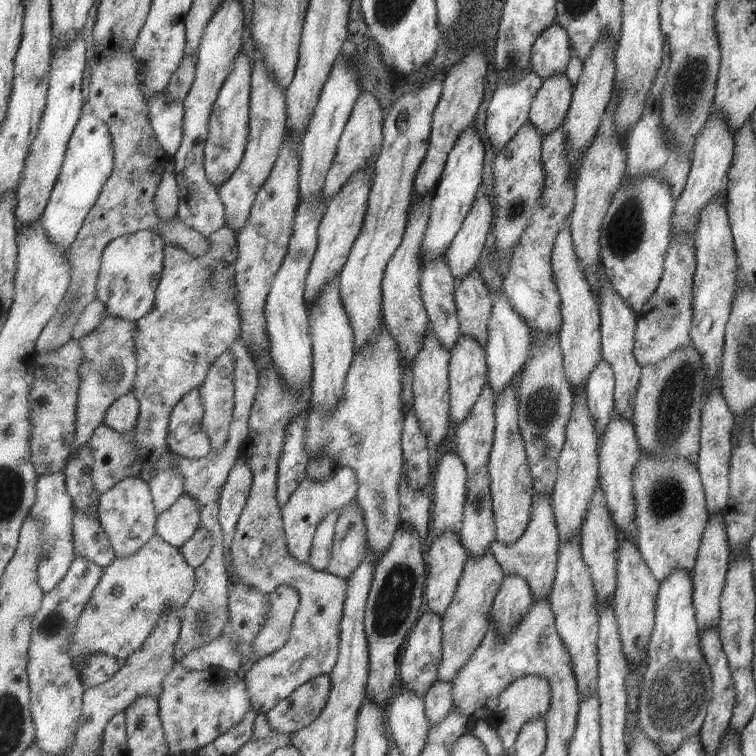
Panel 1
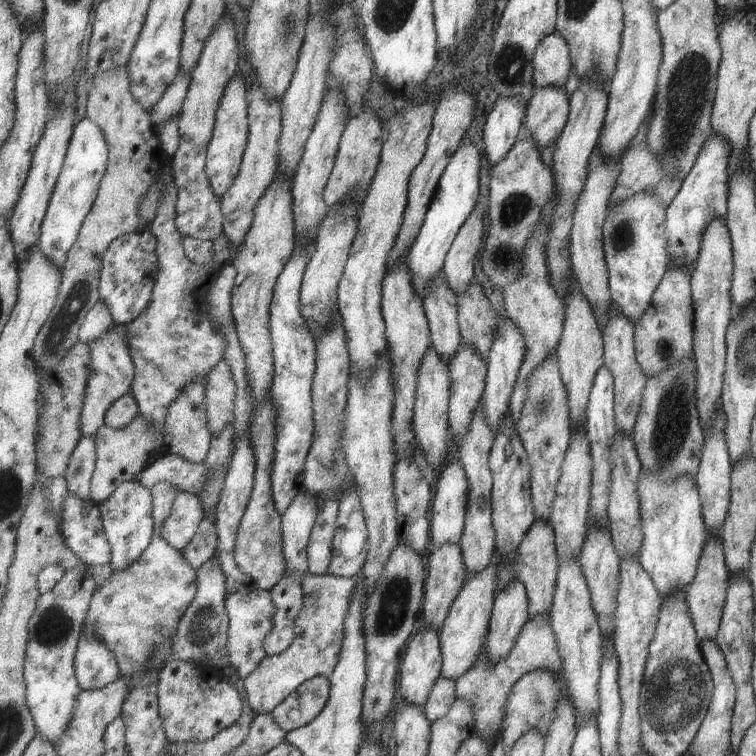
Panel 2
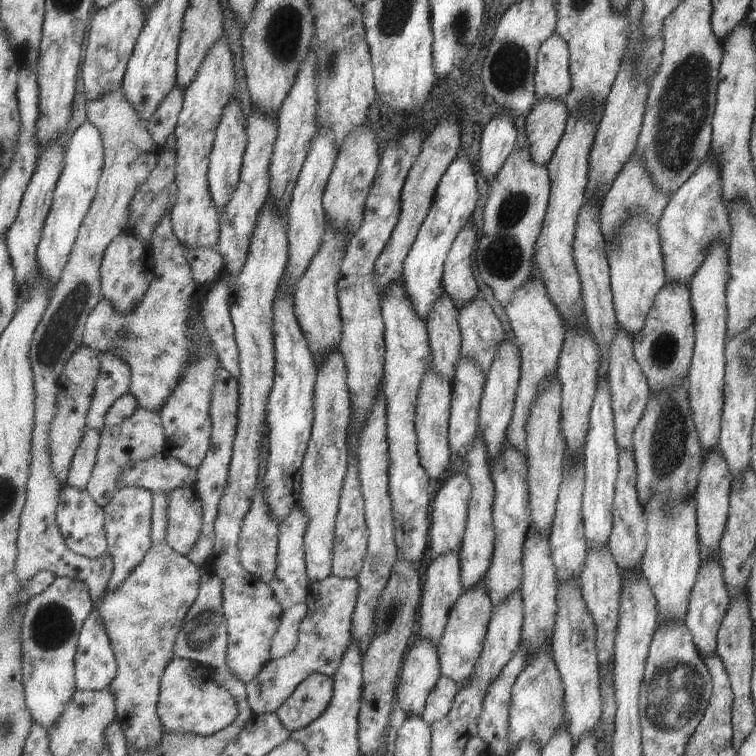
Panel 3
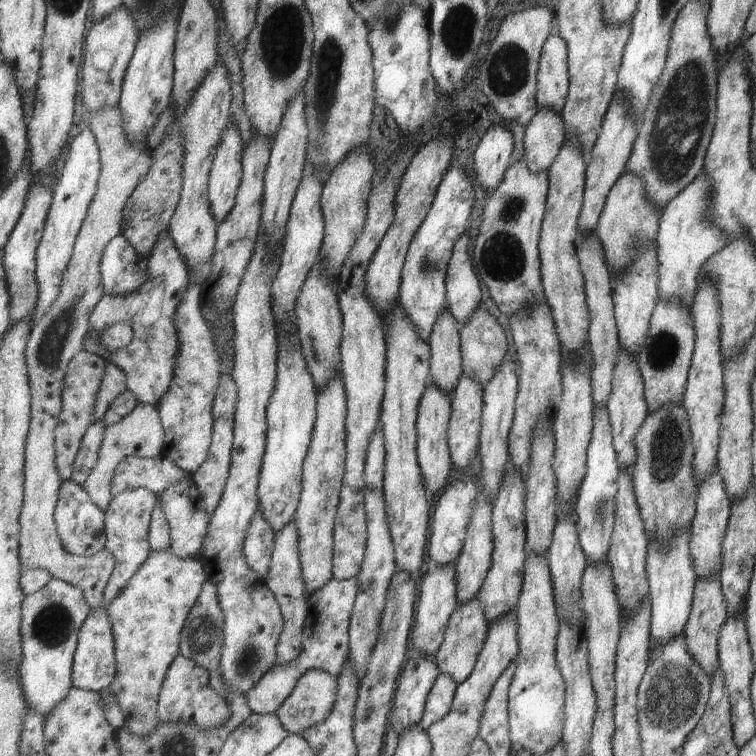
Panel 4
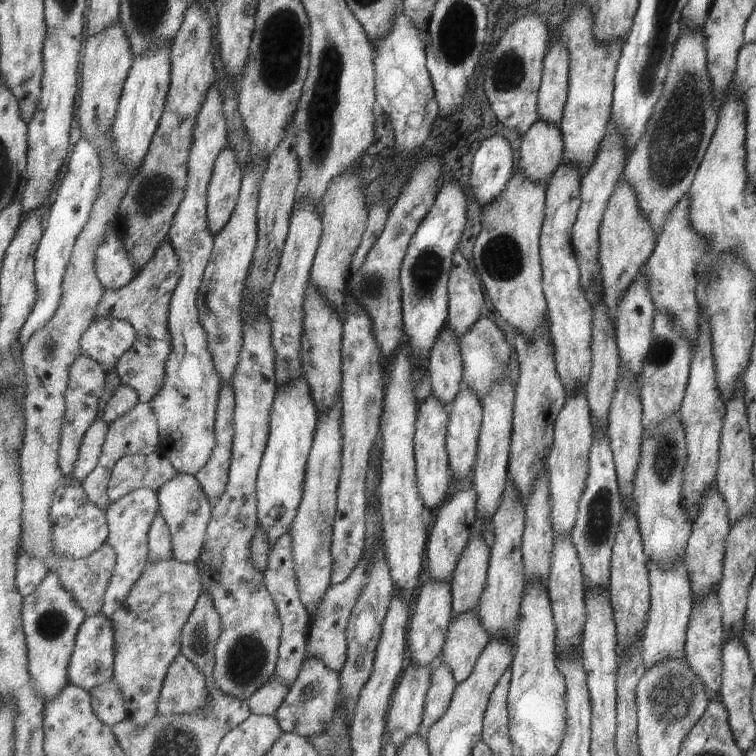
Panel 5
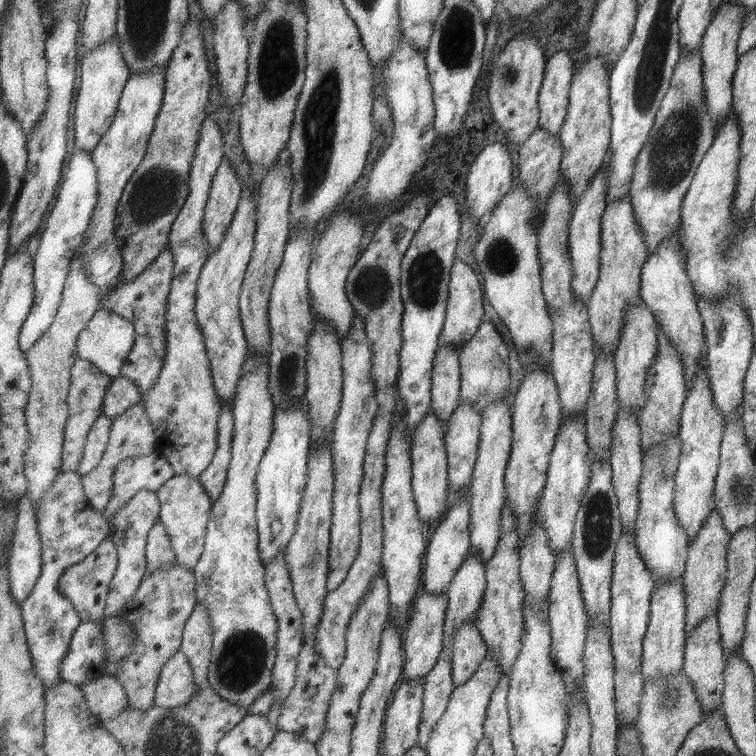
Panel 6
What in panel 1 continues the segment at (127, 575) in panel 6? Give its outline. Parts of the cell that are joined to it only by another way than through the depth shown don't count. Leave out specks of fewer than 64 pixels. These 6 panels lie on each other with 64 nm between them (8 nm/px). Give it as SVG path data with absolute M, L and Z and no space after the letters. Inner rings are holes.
M129 476L115 485L109 493L100 496L98 519L102 522L116 558L134 557L155 535L158 534L158 512L150 484L139 477Z

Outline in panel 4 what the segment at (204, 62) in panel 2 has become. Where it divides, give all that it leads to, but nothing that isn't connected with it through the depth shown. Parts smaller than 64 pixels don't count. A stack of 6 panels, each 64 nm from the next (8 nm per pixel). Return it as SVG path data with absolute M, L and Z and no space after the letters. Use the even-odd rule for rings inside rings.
M220 64L210 71L198 88L190 110L182 121L186 132L186 160L183 165L182 198L171 219L169 232L186 260L190 283L182 294L174 316L178 331L179 350L169 390L158 402L159 416L165 431L162 454L175 461L185 472L194 475L210 457L214 436L214 400L223 374L223 358L214 347L213 333L202 312L204 292L193 277L200 265L209 263L214 256L218 237L218 222L210 203L210 174L214 158L222 144L222 135L228 128L231 115L231 82L225 66Z

